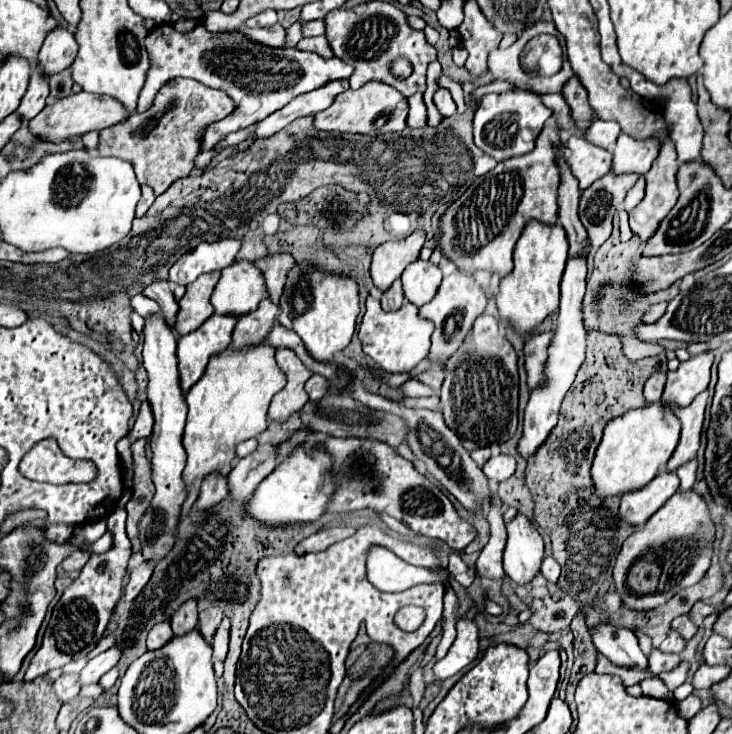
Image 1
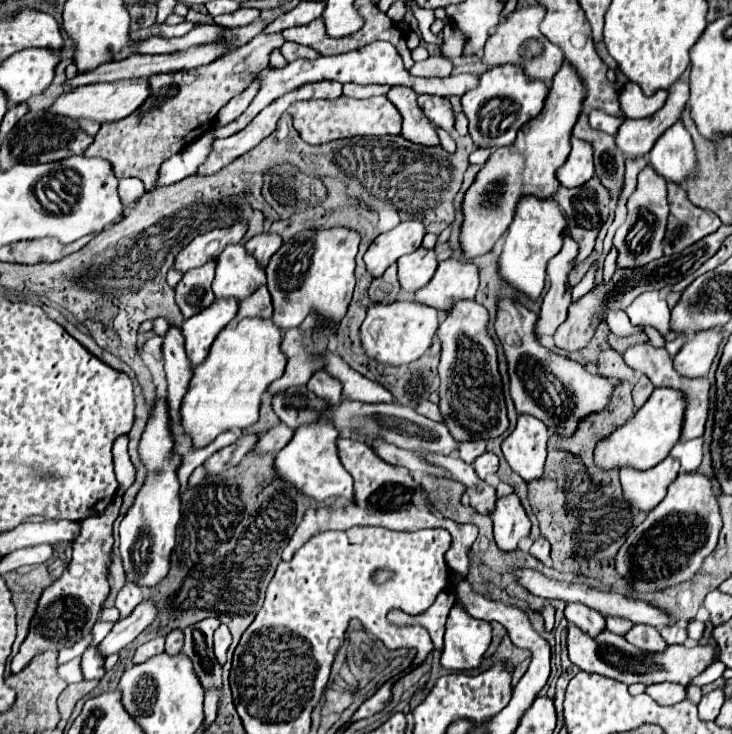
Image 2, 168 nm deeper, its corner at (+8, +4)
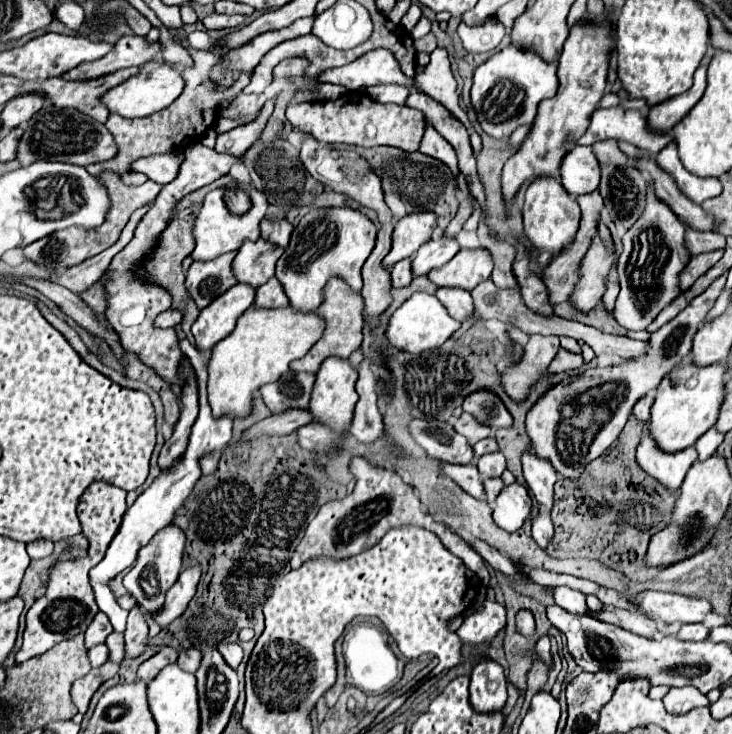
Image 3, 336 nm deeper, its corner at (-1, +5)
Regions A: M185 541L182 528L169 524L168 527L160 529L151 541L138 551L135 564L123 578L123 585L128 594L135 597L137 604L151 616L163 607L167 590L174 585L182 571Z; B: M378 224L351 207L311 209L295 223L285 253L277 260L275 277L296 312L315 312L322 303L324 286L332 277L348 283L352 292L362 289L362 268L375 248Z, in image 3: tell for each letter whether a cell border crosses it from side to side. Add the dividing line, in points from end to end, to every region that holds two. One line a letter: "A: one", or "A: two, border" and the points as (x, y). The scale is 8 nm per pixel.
A: one
B: one

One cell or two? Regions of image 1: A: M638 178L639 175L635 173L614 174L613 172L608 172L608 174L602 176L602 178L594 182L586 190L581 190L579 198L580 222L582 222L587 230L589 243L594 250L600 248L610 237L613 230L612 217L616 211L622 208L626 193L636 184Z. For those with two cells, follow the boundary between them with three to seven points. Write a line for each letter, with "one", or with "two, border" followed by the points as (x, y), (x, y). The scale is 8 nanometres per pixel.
A: one

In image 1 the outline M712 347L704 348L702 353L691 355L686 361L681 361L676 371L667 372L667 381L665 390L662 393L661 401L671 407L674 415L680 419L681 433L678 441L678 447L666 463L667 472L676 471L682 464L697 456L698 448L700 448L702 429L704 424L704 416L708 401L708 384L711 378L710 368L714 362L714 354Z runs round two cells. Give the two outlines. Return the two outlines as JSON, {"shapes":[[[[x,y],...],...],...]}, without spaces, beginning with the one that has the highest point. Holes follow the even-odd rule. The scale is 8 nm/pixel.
{"shapes":[[[[706,347],[702,353],[681,361],[676,371],[668,371],[662,403],[668,407],[686,407],[696,396],[706,391],[711,378],[710,368],[714,362],[712,353],[713,348]]],[[[708,390],[701,392],[688,406],[681,407],[675,405],[671,407],[674,415],[680,419],[681,433],[678,441],[678,447],[666,463],[667,472],[676,471],[682,464],[697,456],[700,448],[704,416],[708,401]]]]}

